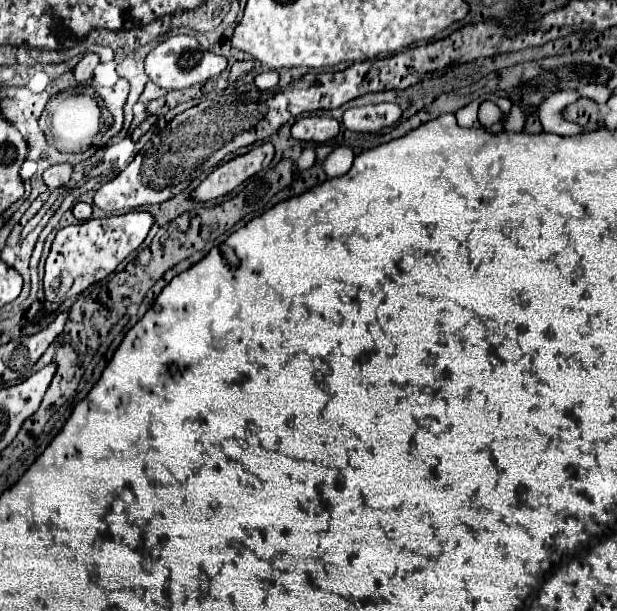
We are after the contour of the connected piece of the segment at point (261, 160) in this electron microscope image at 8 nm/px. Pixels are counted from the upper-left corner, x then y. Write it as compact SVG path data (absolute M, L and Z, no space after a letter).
M263 143L261 147L251 149L247 155L239 155L239 157L235 157L235 159L219 165L191 193L191 197L195 201L209 201L209 199L217 199L221 195L227 195L237 185L241 185L245 179L249 179L251 175L255 175L261 169L265 169L271 163L273 153L275 153L273 145L271 143Z

